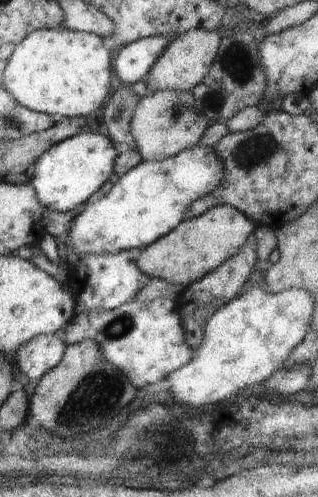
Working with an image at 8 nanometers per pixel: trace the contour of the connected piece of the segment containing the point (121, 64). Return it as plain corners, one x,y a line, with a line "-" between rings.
149,36
125,45
111,60
111,66
123,82
130,85
144,81
161,52
167,48
172,36

